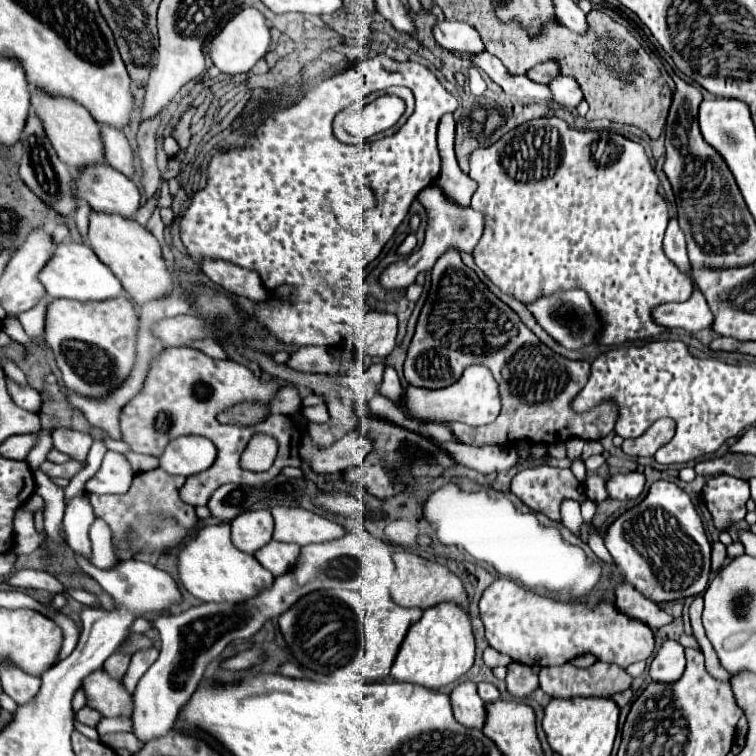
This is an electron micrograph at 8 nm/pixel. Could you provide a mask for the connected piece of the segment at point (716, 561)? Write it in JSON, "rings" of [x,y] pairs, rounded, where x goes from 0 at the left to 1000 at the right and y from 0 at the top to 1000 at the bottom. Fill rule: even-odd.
{"rings":[[[955,717],[942,720],[942,754],[950,757],[960,743],[960,722]]]}

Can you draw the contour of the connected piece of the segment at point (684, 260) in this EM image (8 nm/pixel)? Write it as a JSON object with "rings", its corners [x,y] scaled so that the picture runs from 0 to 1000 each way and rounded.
{"rings":[[[889,288],[881,304],[881,315],[878,315],[878,333],[881,339],[897,349],[897,354],[902,360],[913,357],[913,347],[910,347],[910,336],[907,336],[907,317],[905,317],[905,307],[897,299],[897,291]]]}

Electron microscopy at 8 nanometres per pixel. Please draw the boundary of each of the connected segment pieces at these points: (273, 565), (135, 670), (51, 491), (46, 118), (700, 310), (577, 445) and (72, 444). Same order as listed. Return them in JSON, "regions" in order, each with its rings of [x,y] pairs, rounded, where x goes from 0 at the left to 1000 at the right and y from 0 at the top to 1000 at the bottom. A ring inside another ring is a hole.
{"regions":[[[[354,717],[347,722],[339,733],[339,741],[357,754],[362,762],[376,759],[378,754],[386,754],[394,735],[397,735],[397,722],[394,720],[373,720],[373,717]]],[[[206,857],[188,860],[188,862],[183,862],[183,865],[175,868],[172,881],[169,881],[169,889],[167,889],[167,894],[161,897],[161,905],[164,905],[164,910],[167,910],[172,918],[177,915],[183,899],[190,894],[190,889],[201,881],[201,876],[204,876],[206,870],[209,870],[209,860],[206,860]]],[[[53,619],[45,622],[45,632],[48,632],[48,651],[58,659],[58,704],[63,712],[69,712],[79,722],[85,722],[85,717],[77,706],[77,698],[82,693],[82,680],[87,672],[85,646],[69,640],[66,632],[61,632],[61,627]]],[[[40,114],[40,124],[42,124],[45,151],[53,156],[58,175],[61,175],[66,190],[71,193],[77,209],[82,209],[82,214],[87,214],[95,222],[108,222],[116,217],[138,214],[135,183],[130,180],[130,161],[119,153],[119,148],[108,138],[98,135],[90,127],[61,124],[58,119],[53,119],[48,114]]],[[[921,384],[913,397],[902,402],[873,402],[862,410],[862,423],[878,434],[902,434],[910,439],[923,439],[942,431],[942,415],[934,397]]],[[[757,579],[749,585],[749,603],[754,608],[770,608],[770,593],[772,593],[772,582]]],[[[71,566],[69,569],[69,582],[71,593],[90,601],[90,603],[103,603],[103,610],[112,608],[122,590],[123,579],[111,571],[90,569],[90,566]]]]}

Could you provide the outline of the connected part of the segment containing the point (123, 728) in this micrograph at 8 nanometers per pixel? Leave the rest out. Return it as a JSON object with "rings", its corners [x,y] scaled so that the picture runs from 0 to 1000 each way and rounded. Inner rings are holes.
{"rings":[[[135,950],[127,960],[130,971],[146,971],[146,968],[175,968],[175,952],[169,950]]]}

